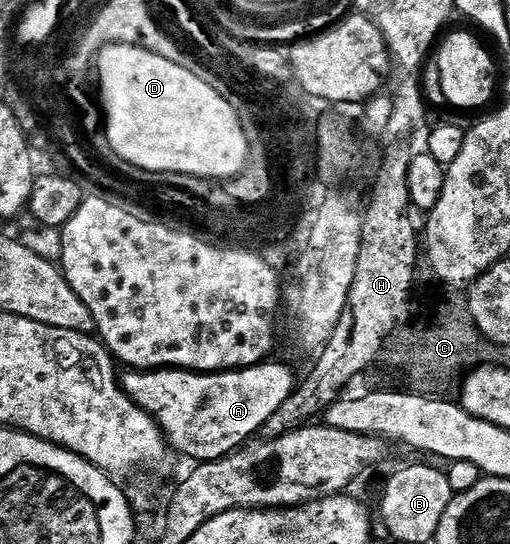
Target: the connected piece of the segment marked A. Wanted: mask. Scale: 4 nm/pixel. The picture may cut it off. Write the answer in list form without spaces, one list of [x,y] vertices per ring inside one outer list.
[[[268,359],[261,365],[251,365],[248,369],[225,369],[222,373],[195,373],[192,369],[136,369],[134,367],[128,368],[126,372],[127,374],[122,374],[121,384],[123,390],[127,393],[127,397],[133,399],[133,403],[137,407],[144,409],[157,422],[160,429],[163,430],[163,436],[167,438],[168,446],[174,452],[176,449],[177,452],[184,453],[187,457],[192,457],[192,462],[195,463],[219,461],[227,454],[234,453],[244,443],[250,442],[260,432],[262,426],[268,423],[269,419],[276,414],[277,409],[295,393],[297,386],[294,371],[287,365],[278,365],[275,359]]]

